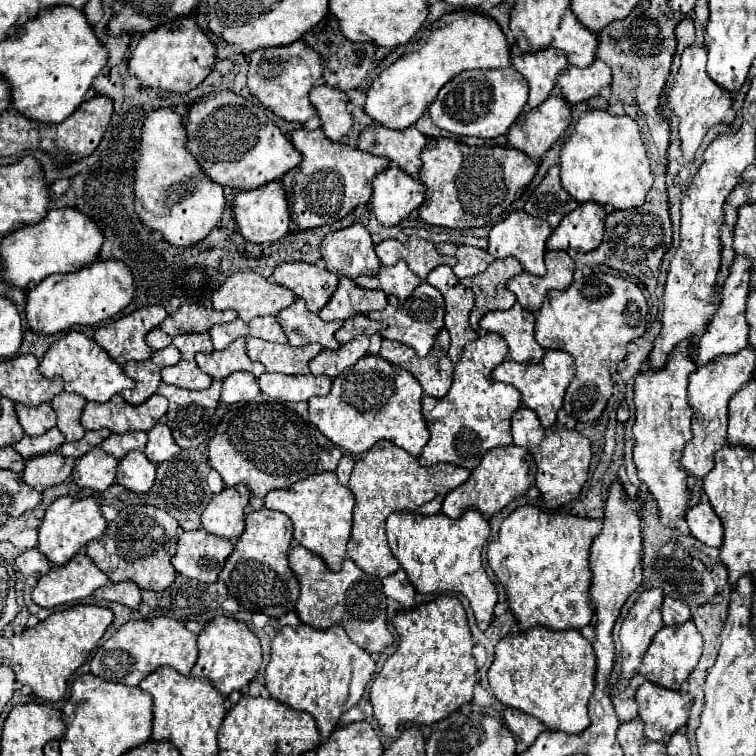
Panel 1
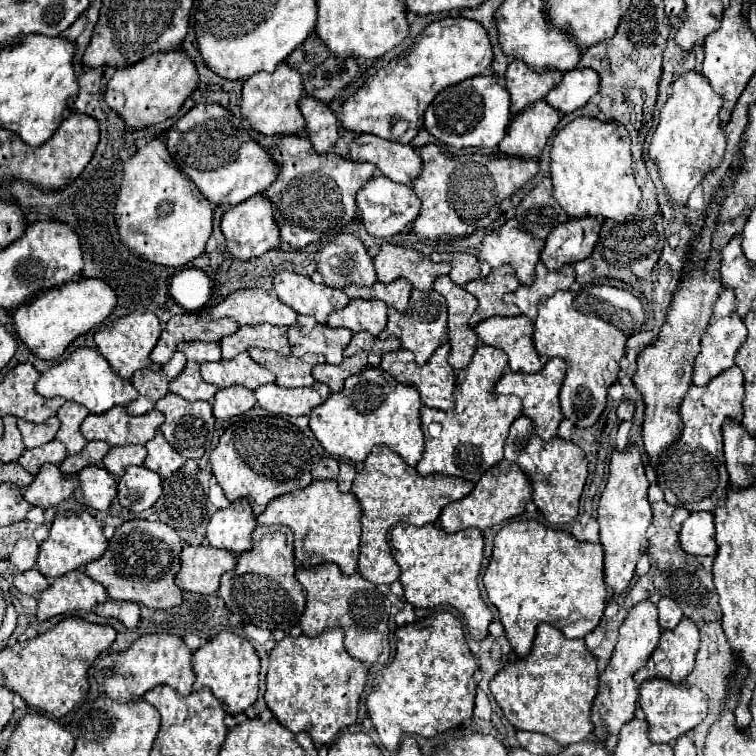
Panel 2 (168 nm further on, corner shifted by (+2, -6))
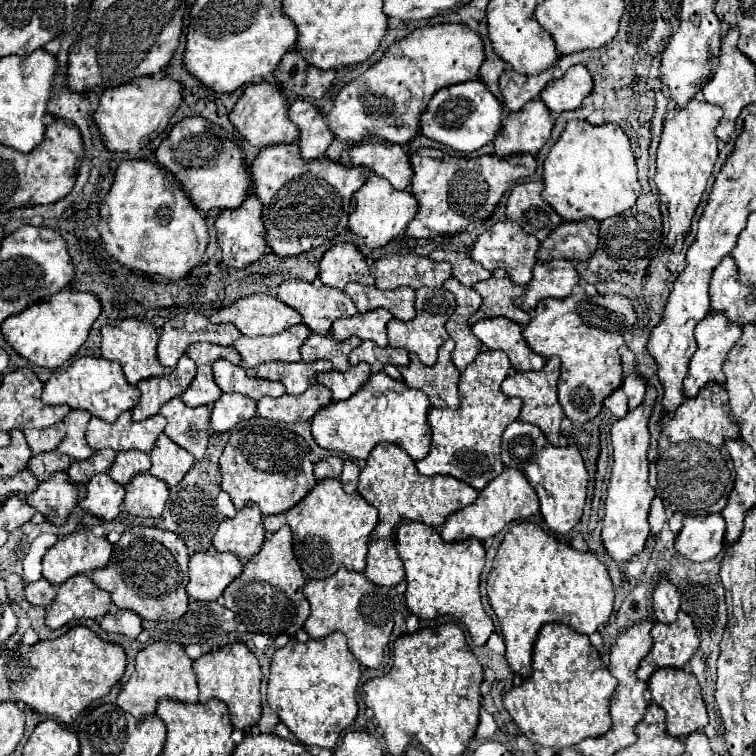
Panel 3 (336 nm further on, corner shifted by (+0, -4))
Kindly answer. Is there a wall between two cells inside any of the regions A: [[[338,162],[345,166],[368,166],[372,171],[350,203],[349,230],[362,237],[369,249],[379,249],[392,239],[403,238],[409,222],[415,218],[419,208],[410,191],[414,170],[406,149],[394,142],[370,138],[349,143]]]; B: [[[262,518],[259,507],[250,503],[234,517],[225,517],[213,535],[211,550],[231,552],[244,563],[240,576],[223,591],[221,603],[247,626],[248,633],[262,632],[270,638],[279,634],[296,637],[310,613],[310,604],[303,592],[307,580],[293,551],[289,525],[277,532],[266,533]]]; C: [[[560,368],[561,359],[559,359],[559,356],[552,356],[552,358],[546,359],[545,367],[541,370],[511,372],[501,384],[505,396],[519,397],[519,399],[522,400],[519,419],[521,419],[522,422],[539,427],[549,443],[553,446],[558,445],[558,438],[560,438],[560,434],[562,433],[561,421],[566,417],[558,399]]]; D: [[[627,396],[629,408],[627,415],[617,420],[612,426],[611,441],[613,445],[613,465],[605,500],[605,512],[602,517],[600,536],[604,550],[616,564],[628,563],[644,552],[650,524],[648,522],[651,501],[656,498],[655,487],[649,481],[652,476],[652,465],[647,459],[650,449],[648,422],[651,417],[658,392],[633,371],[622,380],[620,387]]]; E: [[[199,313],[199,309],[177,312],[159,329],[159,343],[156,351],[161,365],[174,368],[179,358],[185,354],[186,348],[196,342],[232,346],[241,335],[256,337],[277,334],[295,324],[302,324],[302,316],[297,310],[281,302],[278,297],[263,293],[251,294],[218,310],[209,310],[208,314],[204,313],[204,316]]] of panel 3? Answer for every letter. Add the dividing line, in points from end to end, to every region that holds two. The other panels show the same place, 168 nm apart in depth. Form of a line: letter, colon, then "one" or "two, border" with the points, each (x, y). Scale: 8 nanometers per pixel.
A: two, border (372, 173), (381, 175), (396, 189), (409, 190)
B: two, border (266, 533), (258, 551), (244, 563)
C: one
D: two, border (647, 385), (646, 392), (640, 403), (628, 410)
E: two, border (208, 314), (207, 316), (215, 323), (232, 323), (241, 334)

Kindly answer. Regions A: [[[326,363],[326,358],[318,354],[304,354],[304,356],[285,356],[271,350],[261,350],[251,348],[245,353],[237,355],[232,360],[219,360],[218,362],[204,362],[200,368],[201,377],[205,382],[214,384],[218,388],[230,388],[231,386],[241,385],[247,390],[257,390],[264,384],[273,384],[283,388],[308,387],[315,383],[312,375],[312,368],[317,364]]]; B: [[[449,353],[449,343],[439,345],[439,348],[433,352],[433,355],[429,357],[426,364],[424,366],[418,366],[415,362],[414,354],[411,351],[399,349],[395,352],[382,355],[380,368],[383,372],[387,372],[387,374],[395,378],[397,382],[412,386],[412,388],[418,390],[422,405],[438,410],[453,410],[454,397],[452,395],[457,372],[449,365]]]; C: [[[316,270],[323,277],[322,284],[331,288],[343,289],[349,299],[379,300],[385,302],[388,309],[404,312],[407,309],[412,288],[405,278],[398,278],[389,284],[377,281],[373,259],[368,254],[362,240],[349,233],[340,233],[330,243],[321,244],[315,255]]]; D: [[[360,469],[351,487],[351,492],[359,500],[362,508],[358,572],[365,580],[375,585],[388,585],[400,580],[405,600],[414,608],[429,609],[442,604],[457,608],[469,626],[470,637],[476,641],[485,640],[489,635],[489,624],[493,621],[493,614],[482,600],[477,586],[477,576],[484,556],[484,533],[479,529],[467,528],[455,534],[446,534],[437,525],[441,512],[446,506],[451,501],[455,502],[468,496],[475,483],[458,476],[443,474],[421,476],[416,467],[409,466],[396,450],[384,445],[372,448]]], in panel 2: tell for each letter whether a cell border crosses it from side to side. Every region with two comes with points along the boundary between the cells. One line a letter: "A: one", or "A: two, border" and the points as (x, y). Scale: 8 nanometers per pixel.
A: two, border (248, 351), (247, 353), (252, 359), (266, 367), (274, 375), (276, 382)
B: one
C: two, border (377, 281), (367, 286), (350, 284), (341, 288)
D: two, border (436, 524), (419, 526), (399, 521), (389, 531), (387, 543), (398, 565), (399, 579)

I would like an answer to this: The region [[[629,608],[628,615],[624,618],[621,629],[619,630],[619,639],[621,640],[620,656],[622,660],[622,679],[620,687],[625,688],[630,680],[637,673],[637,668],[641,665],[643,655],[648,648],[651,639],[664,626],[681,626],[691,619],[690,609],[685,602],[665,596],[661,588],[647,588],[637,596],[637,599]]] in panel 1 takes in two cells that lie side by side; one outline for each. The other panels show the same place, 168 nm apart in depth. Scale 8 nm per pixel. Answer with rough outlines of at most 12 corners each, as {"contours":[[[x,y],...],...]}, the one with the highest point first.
{"contours":[[[661,588],[637,596],[619,639],[620,687],[637,673],[651,639],[664,628]],[[669,596],[663,599],[664,626],[691,619],[689,606]]]}

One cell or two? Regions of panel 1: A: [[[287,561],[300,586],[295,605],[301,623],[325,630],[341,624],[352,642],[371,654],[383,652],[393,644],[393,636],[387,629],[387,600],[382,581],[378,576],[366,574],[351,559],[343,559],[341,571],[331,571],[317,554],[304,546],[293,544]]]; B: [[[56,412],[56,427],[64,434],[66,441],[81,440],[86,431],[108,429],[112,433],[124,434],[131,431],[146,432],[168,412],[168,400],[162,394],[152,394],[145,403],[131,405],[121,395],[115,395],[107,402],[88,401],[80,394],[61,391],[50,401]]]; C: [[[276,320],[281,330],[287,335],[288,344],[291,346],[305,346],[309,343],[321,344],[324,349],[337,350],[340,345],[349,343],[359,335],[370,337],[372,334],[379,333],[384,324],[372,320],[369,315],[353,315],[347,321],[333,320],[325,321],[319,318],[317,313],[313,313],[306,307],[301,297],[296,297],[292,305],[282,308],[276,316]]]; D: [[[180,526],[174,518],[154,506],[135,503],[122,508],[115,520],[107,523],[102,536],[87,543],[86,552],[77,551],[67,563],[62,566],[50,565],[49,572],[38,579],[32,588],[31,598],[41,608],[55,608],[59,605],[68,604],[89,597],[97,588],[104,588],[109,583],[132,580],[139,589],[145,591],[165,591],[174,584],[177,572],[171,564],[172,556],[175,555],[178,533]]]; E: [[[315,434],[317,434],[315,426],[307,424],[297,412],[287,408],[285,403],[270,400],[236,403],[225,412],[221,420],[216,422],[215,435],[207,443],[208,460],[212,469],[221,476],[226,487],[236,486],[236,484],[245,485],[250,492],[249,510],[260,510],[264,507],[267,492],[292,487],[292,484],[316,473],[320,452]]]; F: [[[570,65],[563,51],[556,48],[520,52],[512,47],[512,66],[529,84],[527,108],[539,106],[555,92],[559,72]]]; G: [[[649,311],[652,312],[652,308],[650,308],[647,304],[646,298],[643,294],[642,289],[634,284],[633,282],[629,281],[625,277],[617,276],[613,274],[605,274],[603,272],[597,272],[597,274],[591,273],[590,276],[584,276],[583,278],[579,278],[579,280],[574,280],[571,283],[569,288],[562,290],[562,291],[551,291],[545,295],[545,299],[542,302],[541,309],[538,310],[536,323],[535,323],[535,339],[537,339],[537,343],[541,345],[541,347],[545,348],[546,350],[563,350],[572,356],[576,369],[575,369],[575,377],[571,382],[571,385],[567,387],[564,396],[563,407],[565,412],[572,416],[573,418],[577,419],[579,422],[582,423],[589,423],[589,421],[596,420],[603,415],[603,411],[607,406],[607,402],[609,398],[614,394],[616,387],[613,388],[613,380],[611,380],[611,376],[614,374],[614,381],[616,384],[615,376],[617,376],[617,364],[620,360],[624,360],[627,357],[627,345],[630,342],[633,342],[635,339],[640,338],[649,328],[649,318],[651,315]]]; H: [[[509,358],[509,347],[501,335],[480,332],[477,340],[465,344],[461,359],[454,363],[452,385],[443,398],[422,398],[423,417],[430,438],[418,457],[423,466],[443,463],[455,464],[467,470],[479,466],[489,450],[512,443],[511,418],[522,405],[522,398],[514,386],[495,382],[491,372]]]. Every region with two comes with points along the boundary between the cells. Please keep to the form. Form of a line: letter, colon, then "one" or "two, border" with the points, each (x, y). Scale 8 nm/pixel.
A: one
B: two, border (88, 401), (84, 404), (79, 419), (85, 431)
C: two, border (343, 321), (335, 332), (335, 338), (340, 344)
D: two, border (86, 552), (86, 555), (106, 574), (110, 582)
E: one
F: one
G: one
H: one

